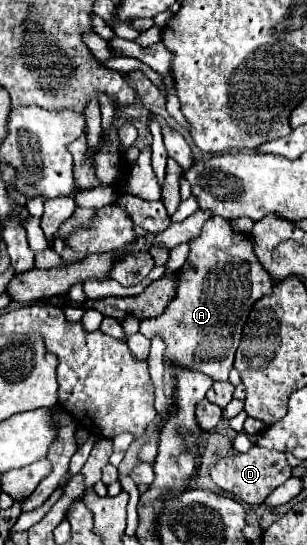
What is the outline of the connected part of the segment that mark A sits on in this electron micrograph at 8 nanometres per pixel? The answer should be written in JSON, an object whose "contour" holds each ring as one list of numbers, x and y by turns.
{"contour":[[212,216,204,222,202,234,190,242,190,256,180,270,176,298,162,316,142,320,140,332,146,338,154,334,164,338,164,356,170,366,180,364,204,372,214,382,228,380,248,312,258,298,272,292,272,286,274,280,256,262,250,238,232,232,230,222,222,216]]}

